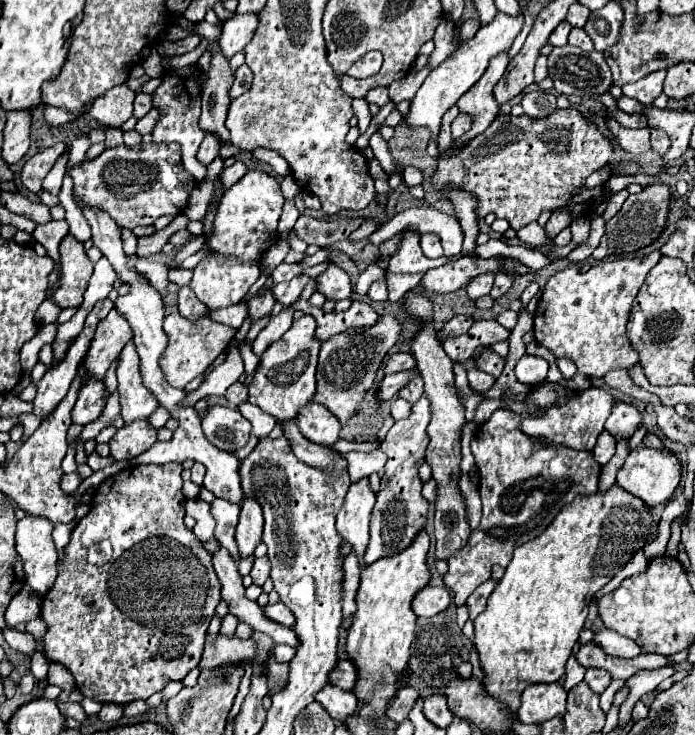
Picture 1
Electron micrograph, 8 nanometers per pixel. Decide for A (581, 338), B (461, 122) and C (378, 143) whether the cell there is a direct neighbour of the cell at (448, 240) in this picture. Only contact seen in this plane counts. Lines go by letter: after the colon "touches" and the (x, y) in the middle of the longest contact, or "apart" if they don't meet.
A: apart
B: apart
C: apart

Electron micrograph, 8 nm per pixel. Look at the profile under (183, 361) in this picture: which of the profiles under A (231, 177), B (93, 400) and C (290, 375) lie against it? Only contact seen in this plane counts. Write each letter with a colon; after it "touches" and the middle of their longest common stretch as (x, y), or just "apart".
A: apart
B: apart
C: apart

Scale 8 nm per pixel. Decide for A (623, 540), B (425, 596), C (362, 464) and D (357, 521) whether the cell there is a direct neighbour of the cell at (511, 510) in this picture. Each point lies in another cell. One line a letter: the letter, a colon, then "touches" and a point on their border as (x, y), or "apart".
A: touches (548, 525)
B: touches (448, 591)
C: apart
D: apart

